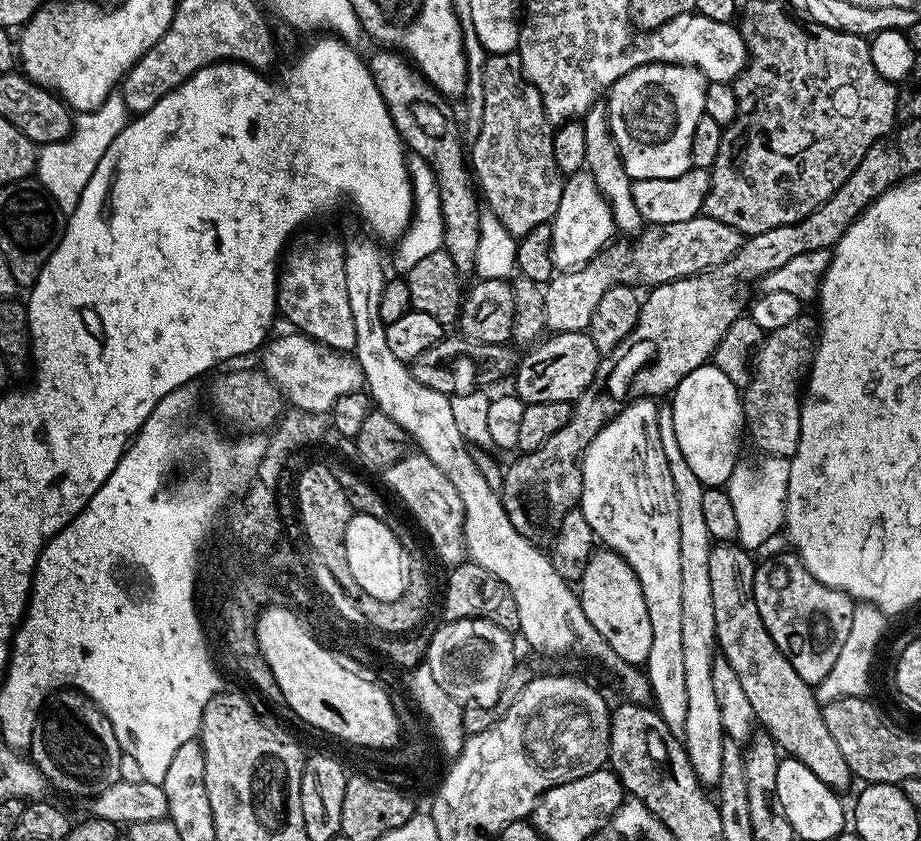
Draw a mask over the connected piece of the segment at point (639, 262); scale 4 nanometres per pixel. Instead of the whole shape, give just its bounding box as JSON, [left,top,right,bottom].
[544,214,742,333]

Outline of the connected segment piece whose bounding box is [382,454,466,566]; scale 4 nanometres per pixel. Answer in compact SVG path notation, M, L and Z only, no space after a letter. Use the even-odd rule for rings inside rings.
M407 454L400 461L394 462L383 469L384 480L400 495L400 500L412 511L411 519L420 523L422 531L428 535L434 551L440 555L440 560L447 566L465 563L466 549L464 547L464 507L462 498L458 498L458 490L454 490L454 482L430 462L422 454Z

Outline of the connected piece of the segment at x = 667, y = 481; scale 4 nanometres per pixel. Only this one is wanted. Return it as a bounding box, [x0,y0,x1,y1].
[578,399,686,737]

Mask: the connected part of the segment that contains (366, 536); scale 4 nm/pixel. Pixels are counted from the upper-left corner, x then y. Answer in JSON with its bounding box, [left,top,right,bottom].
[345,514,410,600]

